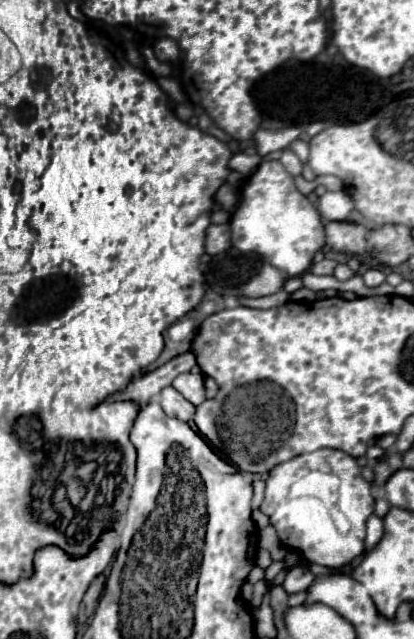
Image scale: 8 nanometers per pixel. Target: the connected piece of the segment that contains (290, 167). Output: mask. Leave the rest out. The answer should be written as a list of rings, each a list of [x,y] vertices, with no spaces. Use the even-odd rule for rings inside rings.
[[[283,150],[283,154],[281,154],[281,164],[287,168],[287,172],[289,174],[293,174],[293,176],[299,176],[301,172],[303,172],[303,162],[291,152],[291,150]]]

